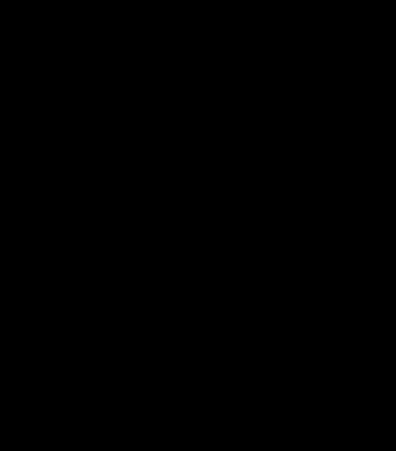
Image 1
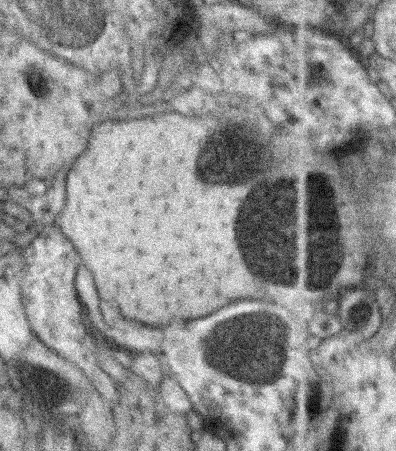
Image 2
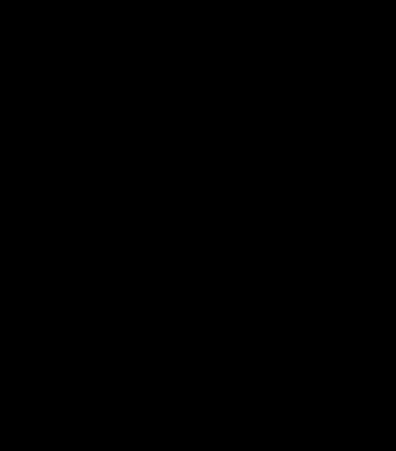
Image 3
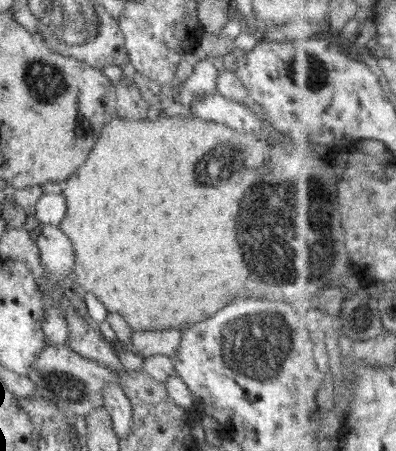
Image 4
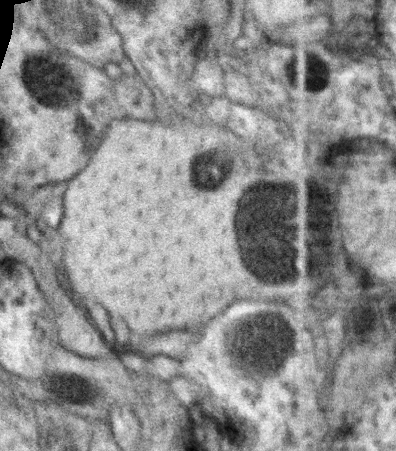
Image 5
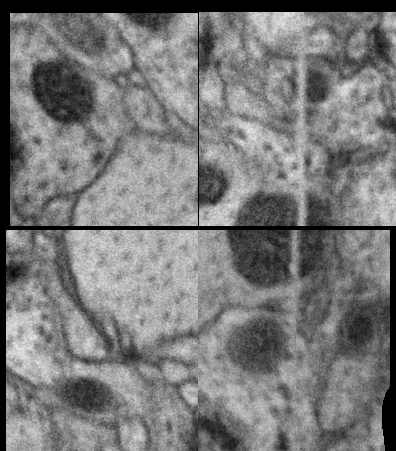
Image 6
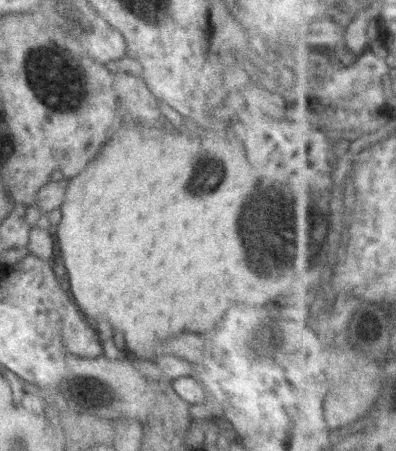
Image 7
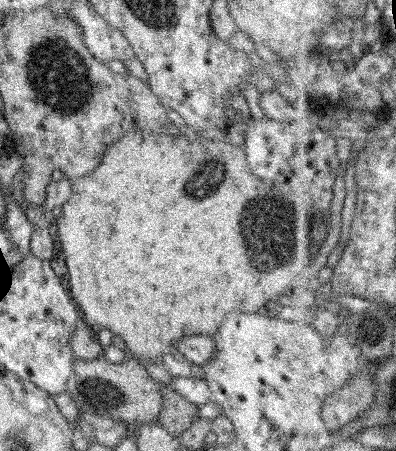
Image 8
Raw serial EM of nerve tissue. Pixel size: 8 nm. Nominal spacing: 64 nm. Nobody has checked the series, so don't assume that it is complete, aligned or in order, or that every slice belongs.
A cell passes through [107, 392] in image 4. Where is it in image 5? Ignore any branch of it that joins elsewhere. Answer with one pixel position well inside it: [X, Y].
[122, 420]

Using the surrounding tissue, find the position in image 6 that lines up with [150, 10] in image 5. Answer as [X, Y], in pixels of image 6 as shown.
[160, 22]

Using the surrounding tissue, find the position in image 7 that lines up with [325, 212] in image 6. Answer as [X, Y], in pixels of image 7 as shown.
[325, 201]

